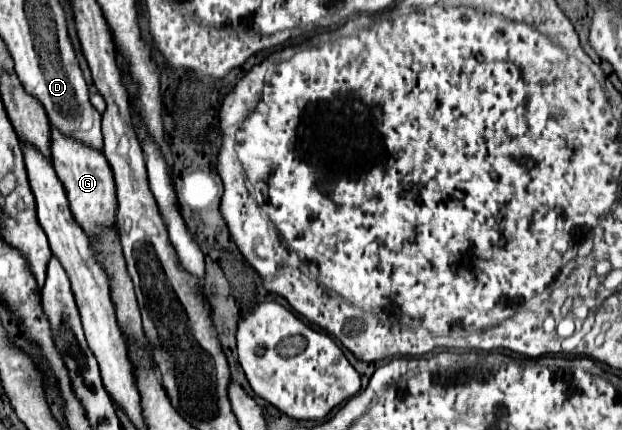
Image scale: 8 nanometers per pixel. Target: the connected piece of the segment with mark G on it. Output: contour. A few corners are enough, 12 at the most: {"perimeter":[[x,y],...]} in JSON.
{"perimeter":[[51,125],[53,167],[91,237],[115,223],[115,181],[97,149]]}

